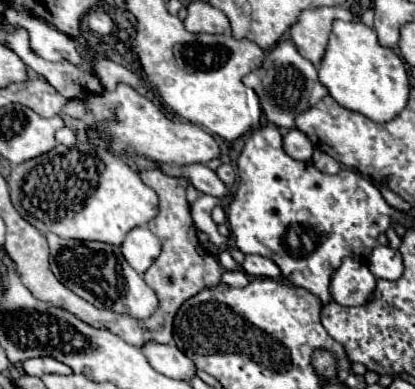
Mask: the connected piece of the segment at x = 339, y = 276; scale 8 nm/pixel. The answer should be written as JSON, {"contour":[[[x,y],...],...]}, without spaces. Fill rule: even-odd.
{"contour":[[[345,259],[331,277],[331,297],[339,305],[361,305],[371,299],[375,289],[375,277],[365,263]]]}

